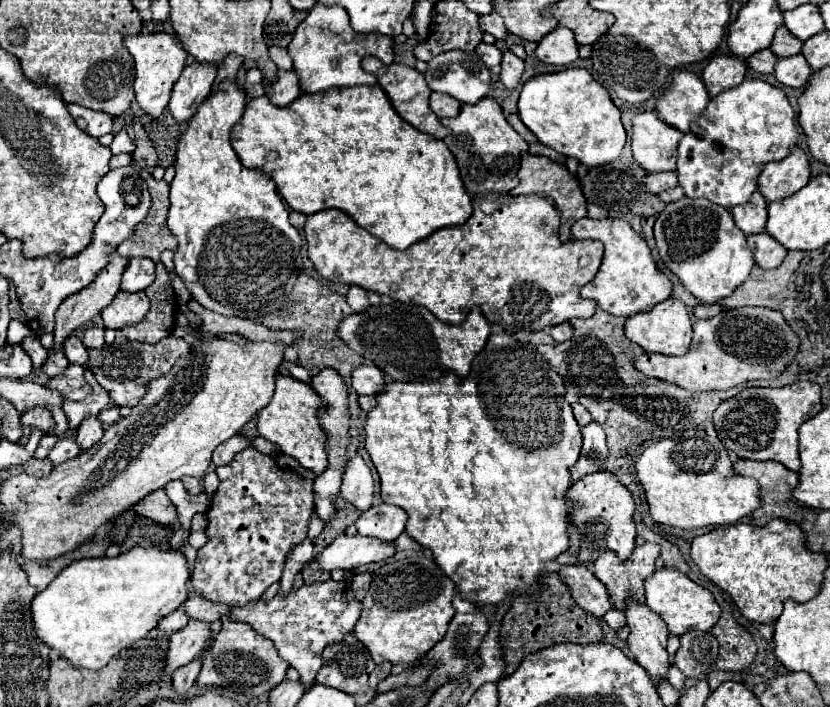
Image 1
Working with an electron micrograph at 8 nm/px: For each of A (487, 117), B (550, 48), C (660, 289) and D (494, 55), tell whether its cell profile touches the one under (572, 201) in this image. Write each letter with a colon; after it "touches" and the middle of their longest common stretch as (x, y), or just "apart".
A: touches (518, 169)
B: apart
C: touches (573, 224)
D: apart

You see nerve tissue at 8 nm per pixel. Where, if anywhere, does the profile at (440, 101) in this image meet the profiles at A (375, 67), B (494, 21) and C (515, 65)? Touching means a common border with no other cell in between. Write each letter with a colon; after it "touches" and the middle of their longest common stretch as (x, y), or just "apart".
A: touches (431, 108)
B: apart
C: apart

